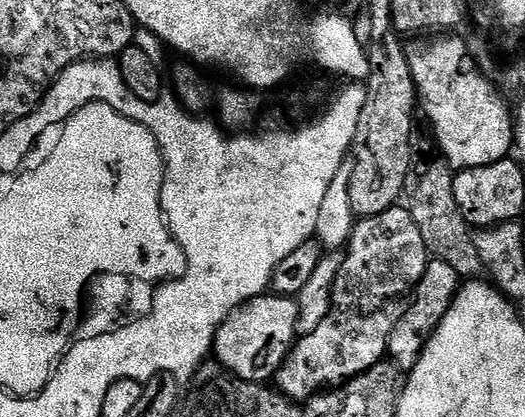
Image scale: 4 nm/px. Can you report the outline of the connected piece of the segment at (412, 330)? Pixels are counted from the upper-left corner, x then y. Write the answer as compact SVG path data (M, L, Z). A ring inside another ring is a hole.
M431 259L422 278L415 286L404 316L398 320L398 324L394 326L389 336L387 355L401 372L408 374L414 369L427 340L442 322L443 316L450 310L459 289L460 279L455 269L450 264L445 264L444 261Z

